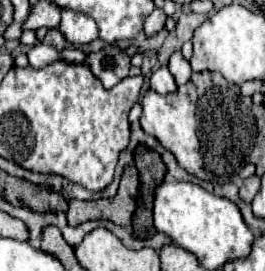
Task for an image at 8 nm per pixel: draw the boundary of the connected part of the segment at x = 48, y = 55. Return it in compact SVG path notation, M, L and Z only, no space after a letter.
M41 43L41 47L35 45L35 47L31 47L31 51L29 51L31 65L37 65L37 67L41 67L43 63L49 65L49 63L53 63L53 59L59 59L59 57L61 57L61 55L59 55L59 51L57 51L55 47L43 45L43 43Z

